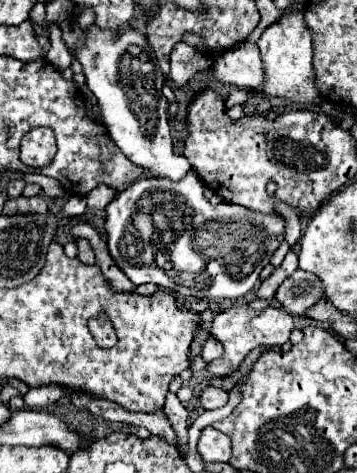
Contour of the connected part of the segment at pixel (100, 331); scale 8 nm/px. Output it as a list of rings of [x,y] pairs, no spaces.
[[[98,316],[98,318],[90,320],[88,326],[90,326],[90,334],[94,336],[94,340],[100,348],[112,348],[116,344],[116,332],[106,316]]]

